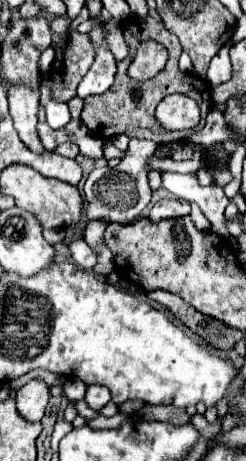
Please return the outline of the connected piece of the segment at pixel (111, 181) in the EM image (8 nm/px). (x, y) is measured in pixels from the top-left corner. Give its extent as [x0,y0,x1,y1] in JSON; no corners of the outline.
[83,139,157,225]

